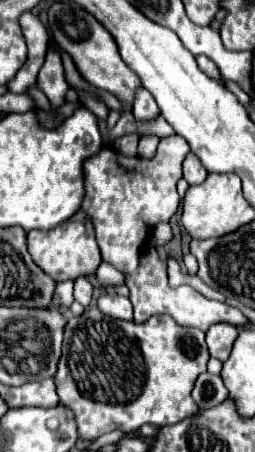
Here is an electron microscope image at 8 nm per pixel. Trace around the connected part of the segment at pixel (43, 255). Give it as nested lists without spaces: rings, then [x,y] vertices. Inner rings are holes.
[[[84,211],[72,215],[72,219],[60,223],[50,231],[28,231],[28,251],[36,265],[40,265],[54,281],[76,279],[78,275],[92,275],[100,265],[100,247],[96,243],[96,233],[92,219]],[[52,233],[52,235],[48,235]]]

